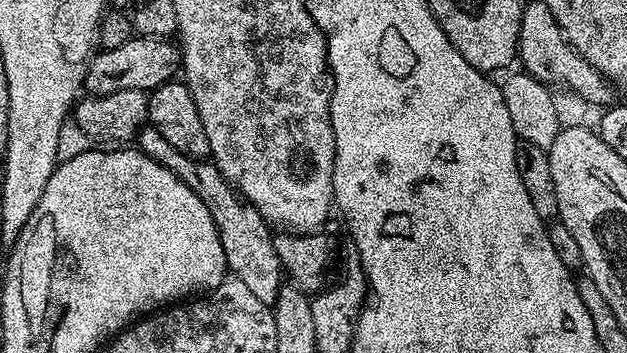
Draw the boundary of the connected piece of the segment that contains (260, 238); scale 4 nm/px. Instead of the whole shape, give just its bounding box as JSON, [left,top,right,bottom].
[138,126,282,306]

